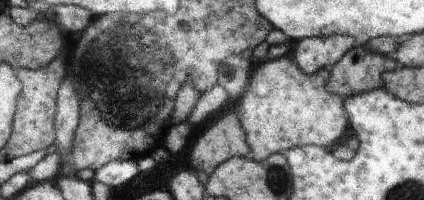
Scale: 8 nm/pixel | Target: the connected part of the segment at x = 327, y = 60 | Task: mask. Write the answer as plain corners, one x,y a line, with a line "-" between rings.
348,35
310,37
294,43
294,61
304,69
304,73
316,73
342,60
342,57
356,47
358,42

